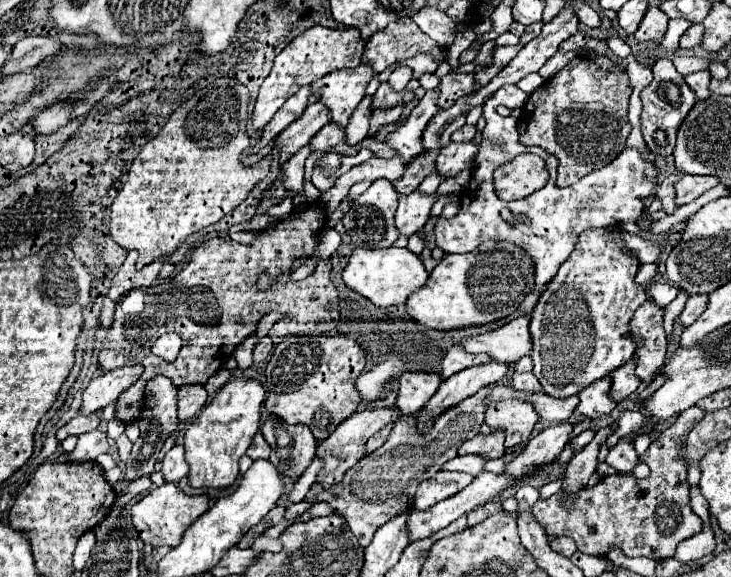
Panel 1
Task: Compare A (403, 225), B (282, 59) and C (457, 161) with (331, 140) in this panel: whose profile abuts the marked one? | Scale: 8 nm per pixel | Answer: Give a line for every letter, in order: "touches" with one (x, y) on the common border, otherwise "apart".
A: apart
B: apart
C: apart

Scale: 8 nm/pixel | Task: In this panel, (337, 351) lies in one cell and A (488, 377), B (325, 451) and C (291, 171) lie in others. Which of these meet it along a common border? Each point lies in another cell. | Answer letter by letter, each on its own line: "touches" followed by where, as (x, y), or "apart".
A: apart
B: touches (337, 426)
C: apart

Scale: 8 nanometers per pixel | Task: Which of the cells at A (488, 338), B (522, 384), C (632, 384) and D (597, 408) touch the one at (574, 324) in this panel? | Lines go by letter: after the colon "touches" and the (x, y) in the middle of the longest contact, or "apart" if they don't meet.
A: touches (530, 335)
B: touches (538, 380)
C: touches (623, 364)
D: touches (593, 382)

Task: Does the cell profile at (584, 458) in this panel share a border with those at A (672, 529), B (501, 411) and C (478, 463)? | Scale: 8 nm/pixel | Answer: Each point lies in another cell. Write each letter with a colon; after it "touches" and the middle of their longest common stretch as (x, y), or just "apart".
A: touches (573, 492)
B: apart
C: apart

